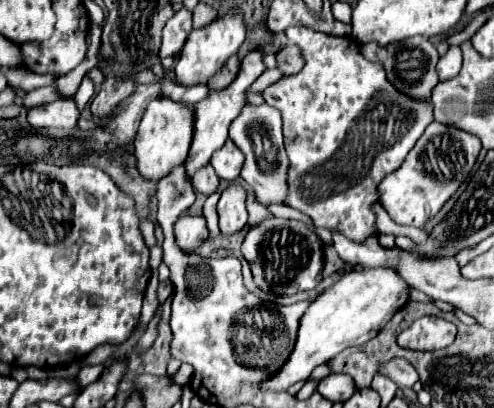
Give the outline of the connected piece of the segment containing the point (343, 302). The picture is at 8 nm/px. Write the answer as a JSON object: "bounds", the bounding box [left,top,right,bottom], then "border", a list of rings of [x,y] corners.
{"bounds":[260,268,408,392],"border":[[[366,268],[364,272],[344,274],[332,288],[324,290],[324,294],[320,294],[310,304],[310,308],[300,320],[296,346],[288,362],[276,374],[272,374],[272,378],[260,382],[260,386],[264,386],[266,390],[284,392],[294,382],[306,380],[316,366],[326,364],[350,346],[360,346],[374,338],[380,332],[380,328],[388,322],[388,318],[392,318],[406,302],[408,284],[404,284],[400,276],[392,270]]]}

